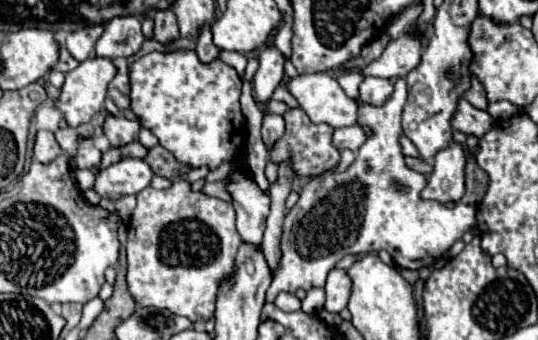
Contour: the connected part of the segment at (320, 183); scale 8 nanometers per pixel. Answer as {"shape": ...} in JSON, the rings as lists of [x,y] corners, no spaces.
{"shape":[[[342,73],[338,83],[348,97],[360,103],[360,125],[368,125],[372,137],[358,149],[354,163],[346,171],[328,169],[304,185],[298,203],[284,219],[282,259],[268,287],[266,301],[274,301],[280,291],[294,293],[296,289],[308,291],[312,287],[324,287],[328,271],[348,253],[366,255],[386,249],[402,269],[434,265],[476,223],[475,206],[459,202],[450,211],[436,201],[420,199],[426,177],[406,167],[400,147],[400,119],[408,95],[406,81],[402,77],[396,79],[394,93],[382,107],[360,101],[358,73]]]}

